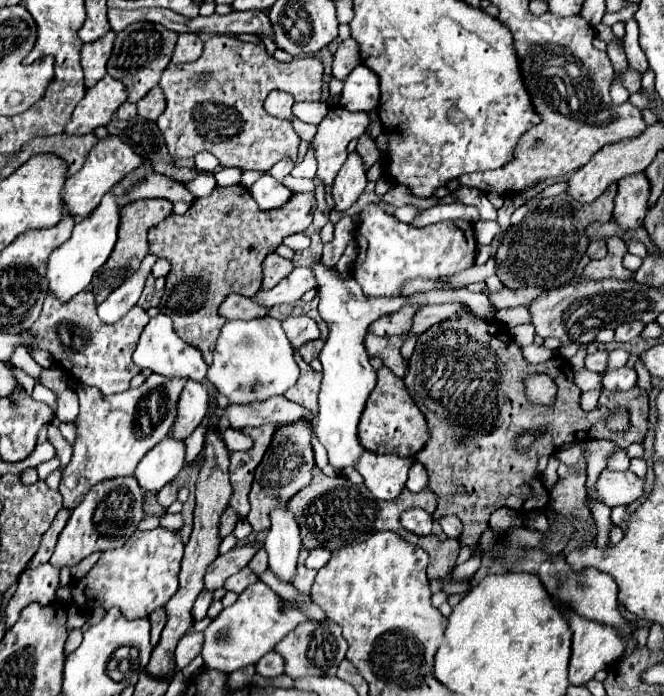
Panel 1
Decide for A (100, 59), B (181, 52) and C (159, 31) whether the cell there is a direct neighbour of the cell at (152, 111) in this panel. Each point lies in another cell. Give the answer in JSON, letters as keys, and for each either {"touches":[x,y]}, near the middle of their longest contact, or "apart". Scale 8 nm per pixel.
{"A":"apart","B":"apart","C":{"touches":[147,93]}}

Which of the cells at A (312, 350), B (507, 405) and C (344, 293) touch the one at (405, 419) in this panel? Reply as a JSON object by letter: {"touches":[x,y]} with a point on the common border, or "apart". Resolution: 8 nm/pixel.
{"A":"apart","B":{"touches":[421,412]},"C":{"touches":[364,410]}}

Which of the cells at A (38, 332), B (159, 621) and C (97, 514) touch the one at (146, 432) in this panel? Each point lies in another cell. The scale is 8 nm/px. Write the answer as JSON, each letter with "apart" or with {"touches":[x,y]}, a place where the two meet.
{"A":{"touches":[100,390]},"B":"apart","C":{"touches":[98,482]}}

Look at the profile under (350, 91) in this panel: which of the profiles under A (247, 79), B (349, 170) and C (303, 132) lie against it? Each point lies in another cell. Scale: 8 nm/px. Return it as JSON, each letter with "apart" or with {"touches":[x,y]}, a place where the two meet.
{"A":"apart","B":"apart","C":"apart"}

